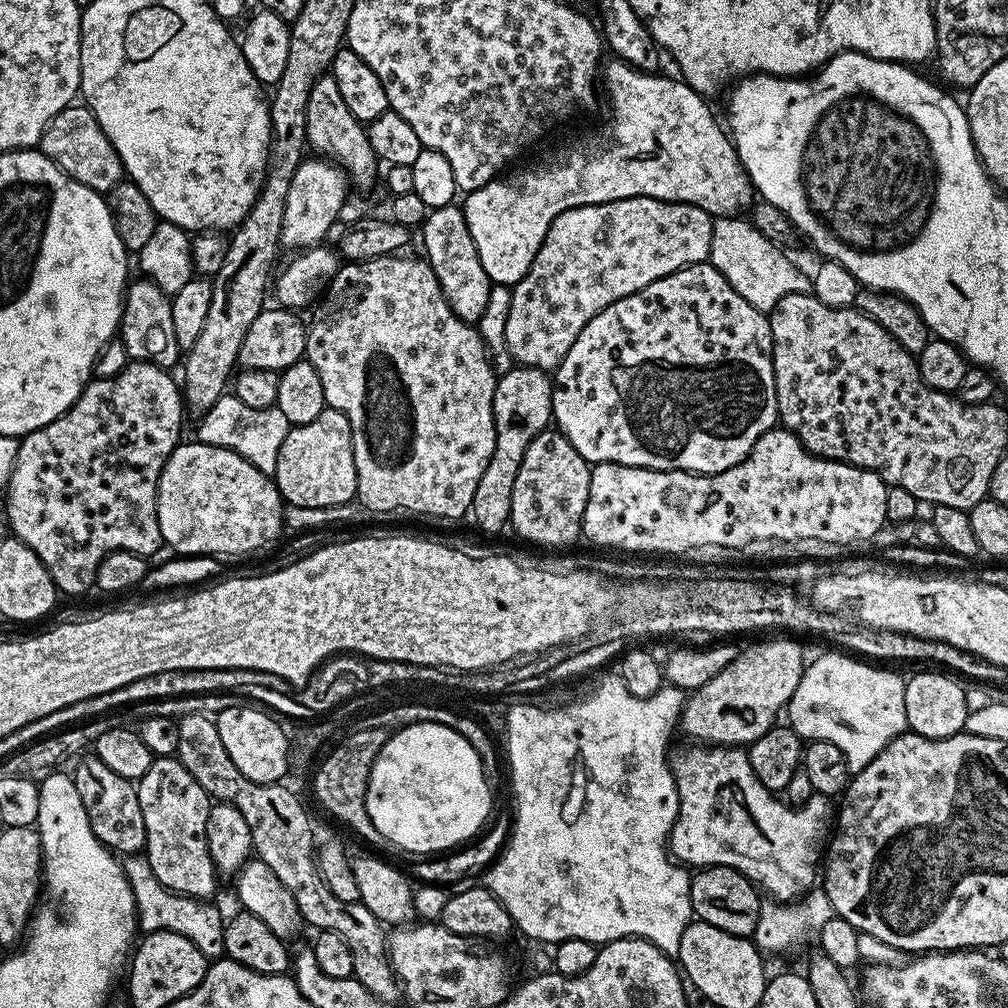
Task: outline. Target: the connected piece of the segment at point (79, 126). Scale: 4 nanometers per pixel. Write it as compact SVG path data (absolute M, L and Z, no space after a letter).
M69 106L54 114L52 121L46 126L38 145L50 162L54 162L70 178L85 184L90 190L107 194L114 185L125 179L124 164L118 158L110 138L98 126L98 118L87 106Z

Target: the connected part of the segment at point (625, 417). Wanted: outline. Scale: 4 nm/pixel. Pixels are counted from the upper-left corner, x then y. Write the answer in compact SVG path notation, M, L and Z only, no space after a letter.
M711 262L691 264L658 282L650 282L642 290L606 306L574 338L574 346L566 350L566 358L554 369L552 381L552 419L555 427L582 454L589 465L621 464L631 468L653 468L656 472L694 472L702 476L713 476L716 472L730 470L742 463L750 454L754 442L766 434L777 423L776 383L772 365L772 331L768 325L768 316L758 311Z

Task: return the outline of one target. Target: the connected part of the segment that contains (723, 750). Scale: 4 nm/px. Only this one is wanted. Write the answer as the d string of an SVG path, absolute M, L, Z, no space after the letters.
M688 746L692 748L684 748L681 752L674 751L670 756L670 765L672 776L676 779L676 789L678 790L678 798L680 799L680 809L678 810L678 818L676 824L672 827L672 835L668 838L668 847L671 855L675 857L681 865L691 866L693 869L701 868L733 868L738 870L745 878L751 880L757 889L763 890L773 900L783 902L796 902L805 894L812 891L818 880L818 865L822 860L822 852L816 849L816 844L812 840L816 840L820 836L820 827L824 824L824 819L828 816L829 797L812 795L805 805L800 807L789 807L787 803L779 795L770 793L766 790L766 786L762 786L762 782L758 782L758 778L754 778L754 770L748 761L747 751L740 746Z

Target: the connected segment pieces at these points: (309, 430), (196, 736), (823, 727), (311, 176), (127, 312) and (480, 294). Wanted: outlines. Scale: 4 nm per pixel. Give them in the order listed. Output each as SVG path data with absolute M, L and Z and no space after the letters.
M324 407L314 422L292 426L278 450L276 489L293 508L329 508L357 499L352 431L344 412Z
M202 712L179 717L175 757L182 762L182 766L186 766L186 770L190 770L198 786L202 786L202 790L206 790L213 801L234 805L242 818L246 818L253 853L266 866L270 866L275 876L292 892L303 921L317 931L334 932L346 938L346 946L350 946L350 954L354 954L352 974L356 981L366 986L366 990L370 990L370 994L374 994L374 998L386 1006L392 1006L396 999L399 1001L402 996L400 982L393 976L388 963L385 929L365 904L360 901L343 902L328 888L316 861L312 826L299 798L283 783L250 782L250 778L246 778L242 770L234 766L234 758L226 754L226 746L222 746L222 734L218 734L215 719Z
M824 652L813 664L811 661L805 667L804 681L798 693L800 705L787 709L787 712L789 711L787 723L805 742L809 740L834 742L834 746L838 746L838 750L846 754L849 773L855 774L861 772L895 736L901 736L908 728L904 693L906 680L903 675L900 677L896 672L887 672L884 669L887 667L877 666L852 654L845 655L840 652Z
M306 158L290 178L290 194L286 194L286 214L282 214L281 245L285 249L307 250L320 240L339 218L342 204L350 197L350 180L339 164L327 158Z
M147 278L133 279L124 293L124 312L120 316L118 338L126 346L132 360L148 360L161 368L171 369L172 363L179 361L182 349L174 338L174 318L172 302L154 282Z
M453 202L444 207L431 209L421 225L420 234L426 241L425 257L438 278L448 305L463 321L475 324L486 308L492 283L482 269L477 247L474 246L469 227L466 226L463 207Z

